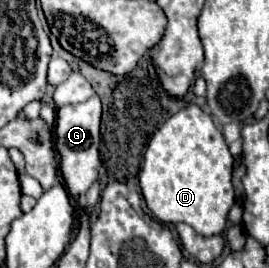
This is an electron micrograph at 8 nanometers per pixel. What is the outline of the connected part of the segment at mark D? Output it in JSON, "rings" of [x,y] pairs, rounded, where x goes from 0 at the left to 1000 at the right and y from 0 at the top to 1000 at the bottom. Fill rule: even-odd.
{"rings":[[[732,392],[651,422],[554,526],[524,623],[524,720],[576,817],[599,832],[695,832],[732,869],[822,877],[844,847],[851,780],[874,757],[859,690],[866,578],[822,474]]]}

